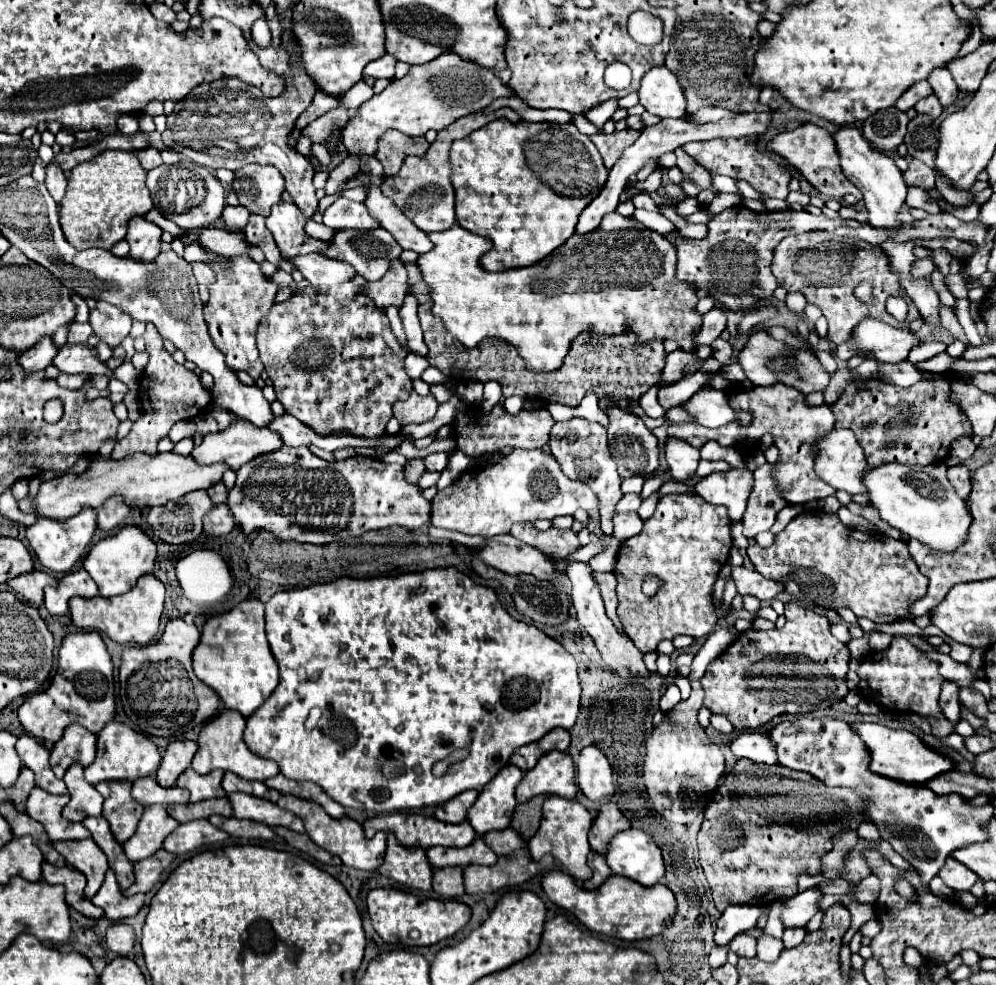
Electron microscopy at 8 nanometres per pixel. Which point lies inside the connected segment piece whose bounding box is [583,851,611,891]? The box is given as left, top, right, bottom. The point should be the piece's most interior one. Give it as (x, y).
(601, 871)

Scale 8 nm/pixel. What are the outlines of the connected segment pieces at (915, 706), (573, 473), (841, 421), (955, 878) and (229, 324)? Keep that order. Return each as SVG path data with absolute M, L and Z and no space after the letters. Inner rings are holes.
M893 637L891 645L881 653L871 653L871 659L867 659L861 669L861 675L865 675L867 685L871 689L871 695L875 695L875 701L887 709L917 713L917 715L933 715L939 719L939 727L935 729L935 735L949 735L953 731L953 725L943 719L937 697L941 693L941 683L945 679L939 675L939 663L925 657L925 653L909 643L905 637Z
M573 417L569 421L561 421L553 425L549 445L551 445L553 457L557 459L557 463L561 463L561 469L565 471L569 479L583 481L595 491L601 503L601 509L599 509L601 531L605 535L611 535L613 533L613 509L615 509L615 503L621 499L621 477L617 475L617 467L607 449L605 427L599 423L591 423L583 417Z
M881 379L851 381L843 395L831 405L837 427L847 427L855 433L865 451L869 467L881 463L917 463L931 465L949 457L951 443L957 437L971 435L971 423L961 409L949 399L947 381L921 381L913 387L897 387Z
M951 857L945 861L945 867L941 867L939 877L953 891L969 891L975 885L975 881L977 881L977 875L973 875L973 871L969 871L965 865L957 863Z
M206 250L207 265L213 269L217 281L209 285L209 301L205 305L205 321L209 327L209 335L217 349L225 353L225 363L233 371L247 371L253 379L259 379L263 373L263 363L259 359L259 351L255 347L255 333L263 319L263 315L273 305L273 297L277 293L277 285L271 283L259 269L255 261L245 255L223 257ZM224 258L228 261L224 269L215 259ZM259 269L259 273L257 273Z

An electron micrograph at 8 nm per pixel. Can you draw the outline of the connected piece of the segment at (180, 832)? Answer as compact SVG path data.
M199 819L199 821L189 821L179 825L163 843L163 847L169 853L181 855L181 853L189 853L195 851L203 845L211 845L211 843L219 843L225 841L229 835L217 827L213 827L207 819Z

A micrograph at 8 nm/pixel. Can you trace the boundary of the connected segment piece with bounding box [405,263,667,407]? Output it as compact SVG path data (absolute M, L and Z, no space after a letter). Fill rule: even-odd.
M405 263L405 267L409 271L409 291L419 301L417 315L423 327L425 345L429 347L427 359L441 371L457 371L463 379L475 379L481 383L493 379L501 385L503 397L519 395L525 399L539 399L545 403L561 403L569 407L577 407L585 391L589 389L597 391L599 397L615 395L615 403L619 407L627 407L627 399L639 399L639 395L651 389L661 377L661 371L653 371L649 363L657 363L657 367L665 365L667 351L663 347L663 341L653 339L653 343L637 343L637 335L633 335L633 331L625 331L621 335L593 335L591 331L583 331L573 341L573 347L563 359L563 365L557 371L549 373L529 371L525 367L525 361L517 355L517 349L499 339L487 339L479 347L467 349L445 331L443 323L437 321L437 317L431 315L429 287L423 283L419 267L415 263Z

